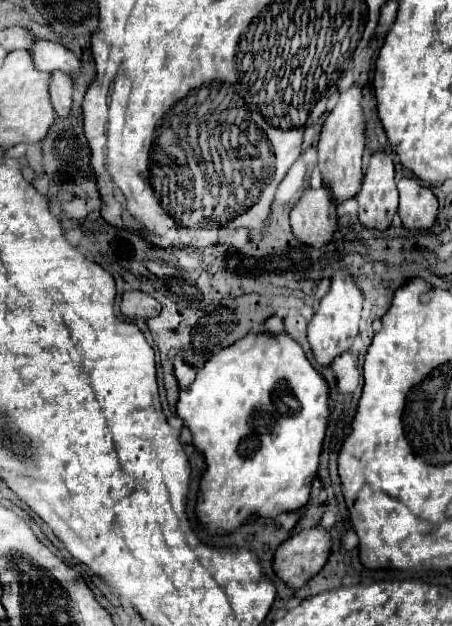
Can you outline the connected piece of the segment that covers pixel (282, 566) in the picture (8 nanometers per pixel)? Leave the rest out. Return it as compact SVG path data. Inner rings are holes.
M323 526L301 530L287 538L275 552L273 570L289 588L301 588L329 558L333 538Z

